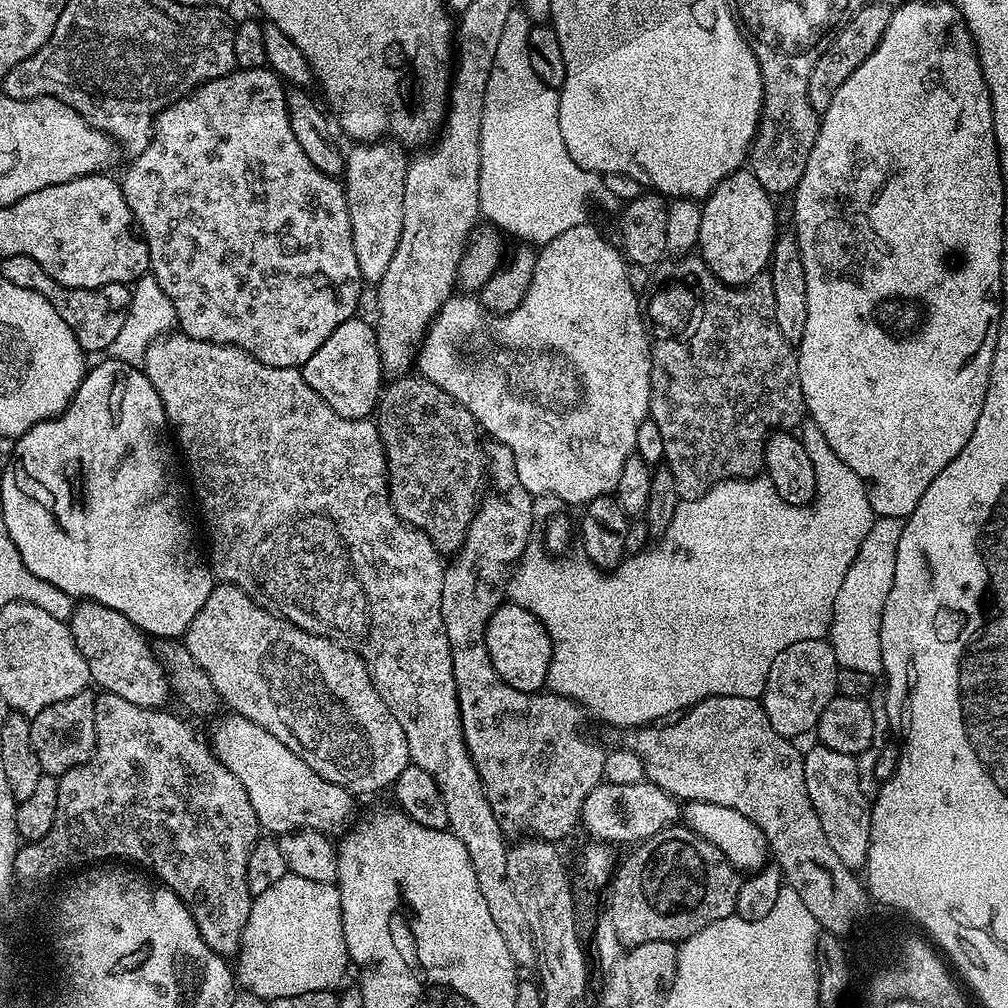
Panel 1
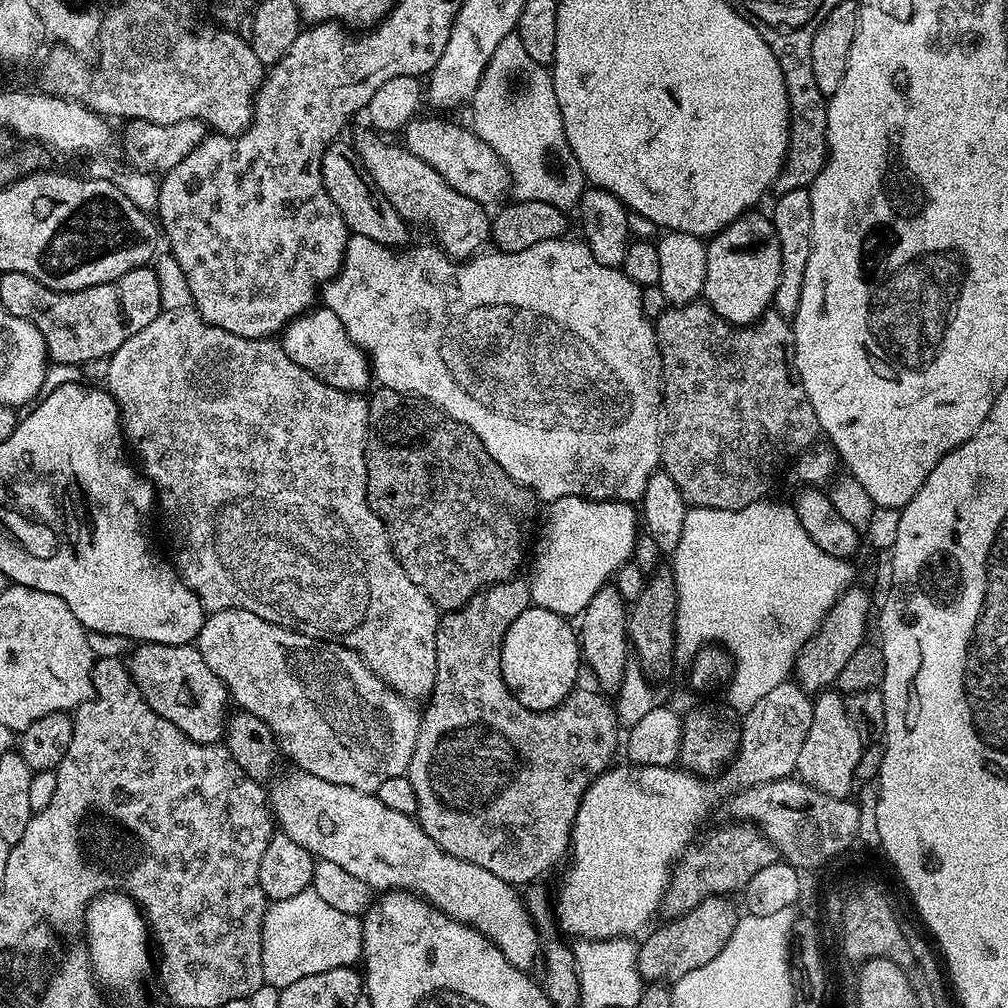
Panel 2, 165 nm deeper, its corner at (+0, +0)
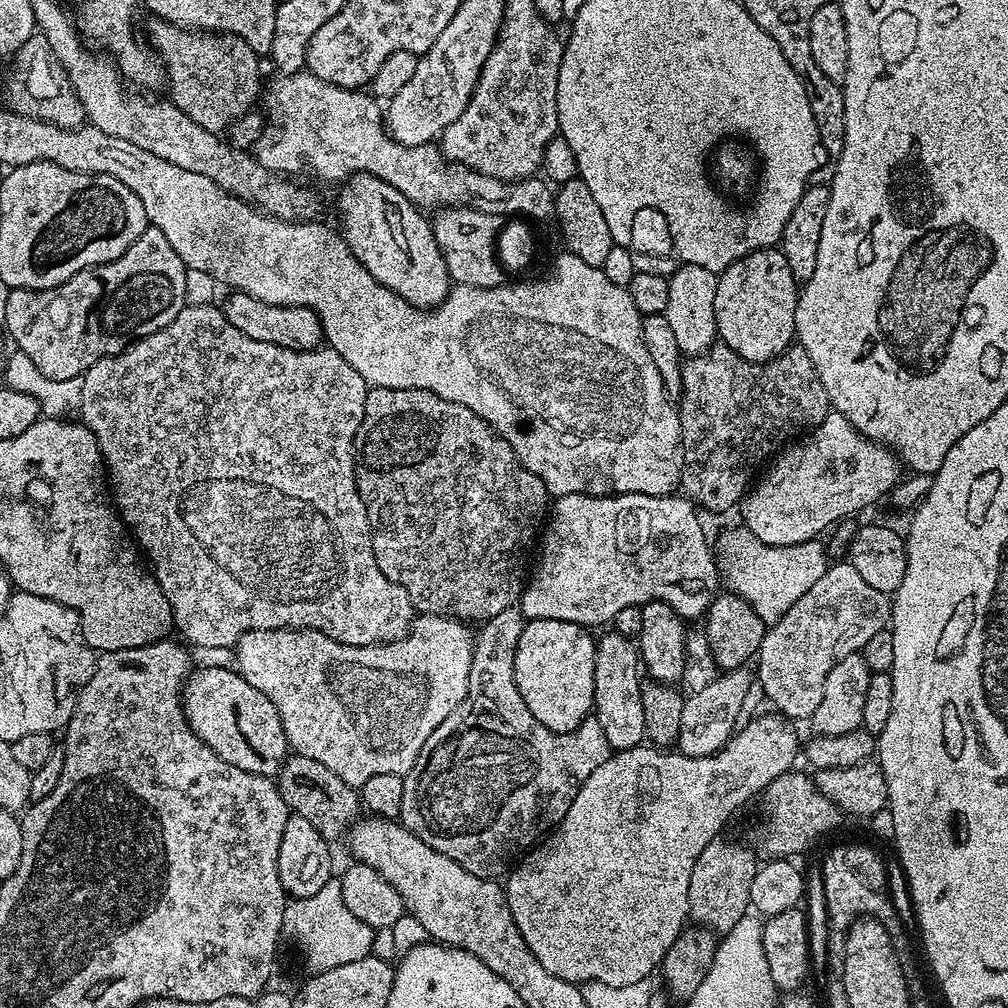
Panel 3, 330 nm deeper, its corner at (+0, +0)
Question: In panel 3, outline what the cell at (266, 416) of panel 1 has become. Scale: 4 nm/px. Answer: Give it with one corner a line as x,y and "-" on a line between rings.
212,302
204,305
189,304
185,306
176,315
174,322
162,326
162,330
144,336
140,340
131,341
128,347
117,356
102,358
98,362
94,362
94,366
90,366
90,370
84,372
82,398
78,409
79,419
92,431
98,442
98,450
104,460
106,480
110,485
110,496
114,501
114,507
119,512
120,519
124,521
125,529
134,537
139,551
146,557
150,571
155,576
162,594
166,594
166,602
170,602
175,631
177,633
180,631
185,636
183,639
189,645
197,644
200,648
228,648
228,650
232,650
235,649
236,643
242,638
242,634
254,630
274,630
275,628
312,628
316,632
326,634
330,638
350,646
388,644
391,640
403,640
408,635
408,629
412,627
414,619
410,594
402,586
390,582
386,578
386,574
382,574
382,570
378,570
378,562
374,558
370,518
366,518
366,506
358,494
358,486
356,485
356,435
358,434
358,426
362,426
362,418
366,410
366,394
369,387
368,383
362,378
362,374
358,374
358,370
354,370
354,366
350,366
350,362
346,362
346,358
342,358
342,354
338,354
333,348
321,346
299,352
270,342
258,342
258,338
246,338
246,334
242,334
242,330
230,326
230,322
224,317
223,311

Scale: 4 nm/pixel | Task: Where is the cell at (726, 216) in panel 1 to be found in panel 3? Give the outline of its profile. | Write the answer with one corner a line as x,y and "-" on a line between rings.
779,247
751,252
746,258
734,262
725,272
719,273
714,294
714,322
717,337
726,346
730,346
734,354
746,358
746,362
765,364
775,356
780,356
794,343
797,295
798,286
794,282
794,274
790,274
790,265
780,253

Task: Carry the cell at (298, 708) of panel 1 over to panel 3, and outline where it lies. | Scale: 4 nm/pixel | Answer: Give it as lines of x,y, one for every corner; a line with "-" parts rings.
417,615
412,621
412,627
408,629
408,635
403,640
391,640
388,644
371,644
370,646
350,646
330,638
326,634
316,632
312,628
275,628
274,630
254,630
242,634
242,638
236,643
234,655
236,655
235,667
240,676
254,686
254,690
262,690
270,702
278,710
282,718
282,730
286,730
288,747
295,755
314,758
314,762
322,762
322,766
334,770
342,782
346,782
355,789
360,789
367,780
378,774
398,774
407,776
408,771
414,766
422,746
426,746
426,738
450,718
450,714
466,698
466,690
470,686
470,664
472,662
472,645
474,632
465,621
455,620
452,616
425,616

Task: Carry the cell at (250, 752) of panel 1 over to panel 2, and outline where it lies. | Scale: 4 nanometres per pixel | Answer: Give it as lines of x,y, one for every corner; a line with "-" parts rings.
292,770
289,776
284,776
281,780
276,778
271,781
270,807
279,831
285,832
290,838
294,838
294,842
298,842
300,846
306,846
306,850
312,856
315,856
317,860
334,862
338,866
342,866
342,870
347,870
348,873
354,874
354,878
359,878
362,882
366,882
368,887
373,890
411,892
419,896
421,900
426,900
428,903
433,904
439,912
444,912
450,918
454,918
458,922
468,924
471,928
479,930
485,938
490,942
494,942
494,946
498,946
498,950
502,950
502,954
506,954
506,958
510,963
518,966
518,970
522,970
528,974
531,973
531,968
535,964
537,967
538,961
542,956
542,936
536,925
532,923
532,916
528,913
528,907
524,903
521,893
513,885
502,882
502,878
498,878
498,874
490,874
490,870
482,870
482,866
474,866
474,862
459,860
443,852
434,842
434,838
430,838
421,830
419,823
413,817
407,816
406,814
398,814
398,810
390,810
390,806
382,806
382,802
373,793
354,790
350,786
338,786
334,782
326,782
322,778
314,778
314,774
310,774
309,772

